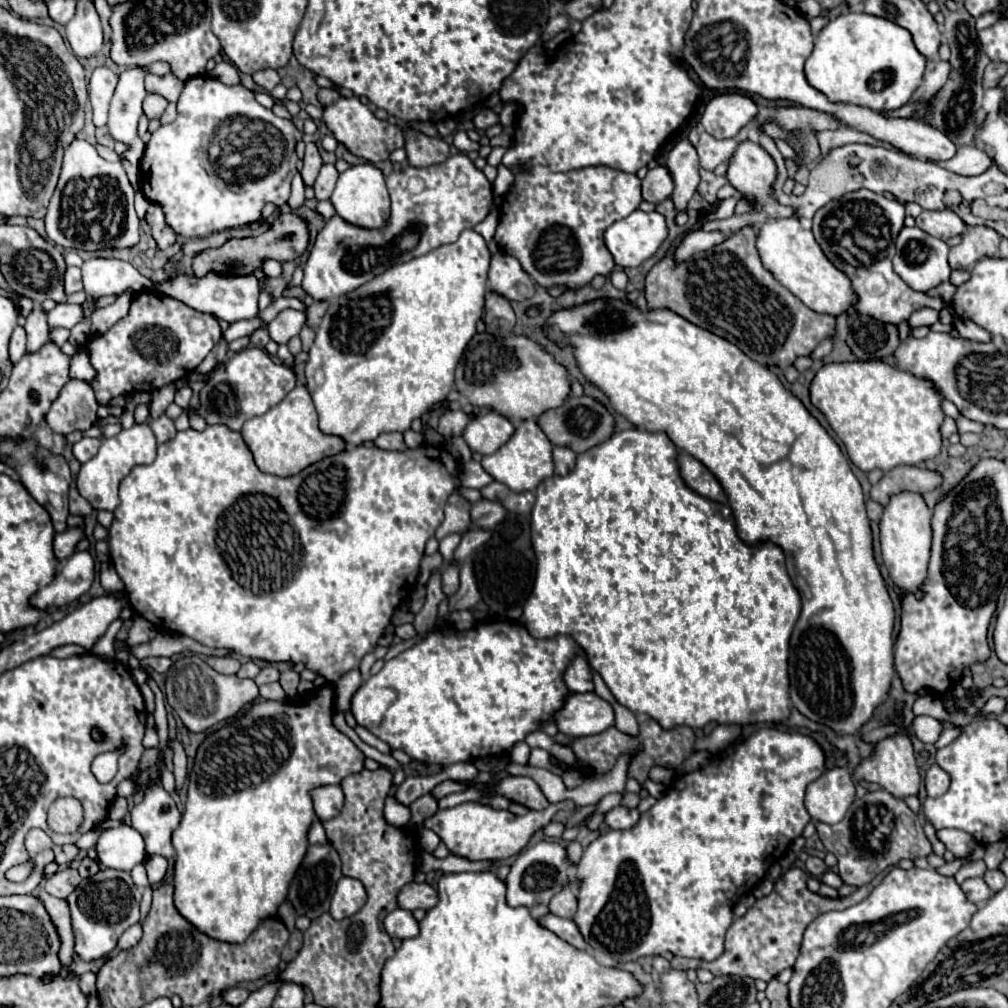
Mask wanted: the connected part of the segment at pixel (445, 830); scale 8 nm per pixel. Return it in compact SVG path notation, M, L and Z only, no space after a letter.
M463 802L453 808L439 810L435 816L427 818L425 828L433 830L447 844L449 852L455 852L469 860L505 860L505 858L521 852L527 846L529 838L551 822L555 812L557 812L557 808L555 808L555 804L551 804L549 808L545 808L541 812L529 810L529 814L525 814L525 816L515 816L509 810L497 810L487 804Z

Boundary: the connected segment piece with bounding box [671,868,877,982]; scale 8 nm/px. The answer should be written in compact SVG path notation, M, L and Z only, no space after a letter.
M791 868L787 870L777 882L775 888L769 896L757 900L743 916L735 918L727 938L725 938L725 952L723 956L719 956L713 962L703 962L703 960L687 960L681 956L673 956L671 960L671 968L675 970L689 970L689 968L707 968L713 976L749 976L749 978L761 978L765 982L769 982L771 978L775 978L781 970L791 968L795 964L795 958L799 956L799 942L803 938L803 930L809 926L809 922L813 922L817 918L819 912L831 912L831 910L845 910L857 902L861 902L871 888L875 886L877 880L873 880L871 884L859 888L857 892L853 892L851 896L845 898L821 898L819 894L813 894L811 890L807 890L807 874L801 868Z

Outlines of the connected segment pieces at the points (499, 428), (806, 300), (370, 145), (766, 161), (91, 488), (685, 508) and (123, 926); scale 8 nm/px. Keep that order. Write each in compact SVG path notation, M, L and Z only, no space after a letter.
M489 410L487 414L481 414L469 422L463 432L463 438L473 452L493 454L511 438L513 432L515 426L509 418L501 416L495 410Z
M777 218L767 220L757 228L757 252L763 266L789 288L805 306L823 314L843 314L849 306L855 304L855 292L851 290L849 278L831 266L823 250L815 242L811 230L805 230L797 218Z
M351 96L351 98L339 98L335 102L331 102L329 106L323 108L323 122L327 124L327 128L333 132L333 136L341 142L341 144L347 144L347 148L357 154L359 158L367 160L367 162L381 162L381 160L387 160L389 154L395 150L395 148L403 148L405 142L403 142L403 132L389 124L387 120L379 120L375 118L375 114L357 98L357 96Z
M743 140L729 158L725 176L731 186L761 204L765 198L773 198L771 184L775 182L777 166L757 142Z
M133 424L131 428L121 430L117 436L101 440L99 452L91 460L81 464L77 476L79 494L87 498L95 510L115 510L115 506L119 504L119 496L117 496L119 482L131 472L133 466L151 464L155 460L155 450L157 450L157 442L149 424Z
M619 430L619 432L613 432L609 440L585 450L583 454L577 456L577 464L575 468L567 474L567 476L551 476L545 480L545 484L539 484L537 492L537 502L533 506L533 514L531 514L531 542L533 542L533 550L535 550L535 556L537 556L537 574L535 574L535 584L533 584L533 592L529 596L529 600L525 602L525 608L523 608L523 624L527 626L527 630L531 630L531 634L539 634L539 638L551 638L551 634L571 634L571 638L575 638L575 644L585 648L587 652L587 662L601 674L601 678L605 680L605 684L609 686L609 690L613 692L613 696L617 698L619 704L627 706L633 714L639 714L639 712L645 712L645 714L651 714L653 718L659 718L659 722L663 722L663 726L667 726L667 730L671 726L679 726L679 722L683 722L683 726L691 726L691 728L703 728L707 722L735 722L735 724L753 724L753 722L783 722L789 718L789 678L787 678L787 654L789 654L789 636L791 636L791 630L799 618L799 612L801 612L801 598L799 598L799 592L795 590L789 574L787 574L787 568L785 568L785 556L783 556L783 550L773 544L773 542L757 542L753 544L753 548L749 544L745 544L739 536L737 536L737 530L735 530L735 520L733 520L733 512L727 504L719 504L719 502L713 502L705 496L699 496L695 490L691 490L685 480L681 478L679 474L679 464L677 464L677 446L671 442L671 438L665 434L665 432L659 432L659 434L651 434L651 432L643 432L643 430Z
M101 868L93 878L83 880L69 896L67 904L71 910L71 926L75 934L75 954L83 962L93 962L107 956L115 946L119 936L133 924L139 922L139 902L141 890L133 884L129 872Z

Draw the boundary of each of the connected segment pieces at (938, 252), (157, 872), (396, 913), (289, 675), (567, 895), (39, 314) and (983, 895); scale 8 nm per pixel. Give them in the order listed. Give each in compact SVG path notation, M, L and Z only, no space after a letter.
M903 228L895 246L897 246L897 252L893 258L893 270L901 276L901 280L909 288L917 292L927 292L931 286L937 286L949 280L949 274L951 274L951 268L947 262L949 246L943 240L931 238L929 234L923 234L923 230L919 228Z
M147 856L143 864L145 864L145 868L147 868L147 876L149 876L149 882L151 882L153 886L159 884L159 882L165 878L169 862L167 862L163 856Z
M393 910L385 920L383 926L387 930L387 934L391 938L413 938L415 934L419 934L419 924L417 920L411 916L409 910Z
M287 668L287 670L281 672L281 680L279 682L281 682L285 694L289 698L293 698L297 694L297 686L299 686L299 672L295 672L293 668Z
M571 888L555 894L555 898L549 904L549 910L551 910L551 914L561 916L561 918L573 918L577 912L577 898L571 892Z
M37 304L27 316L27 352L39 350L43 342L47 342L47 312Z
M967 878L963 884L961 884L961 890L965 892L967 900L981 906L985 900L991 898L991 890L989 886L983 882L983 878Z

